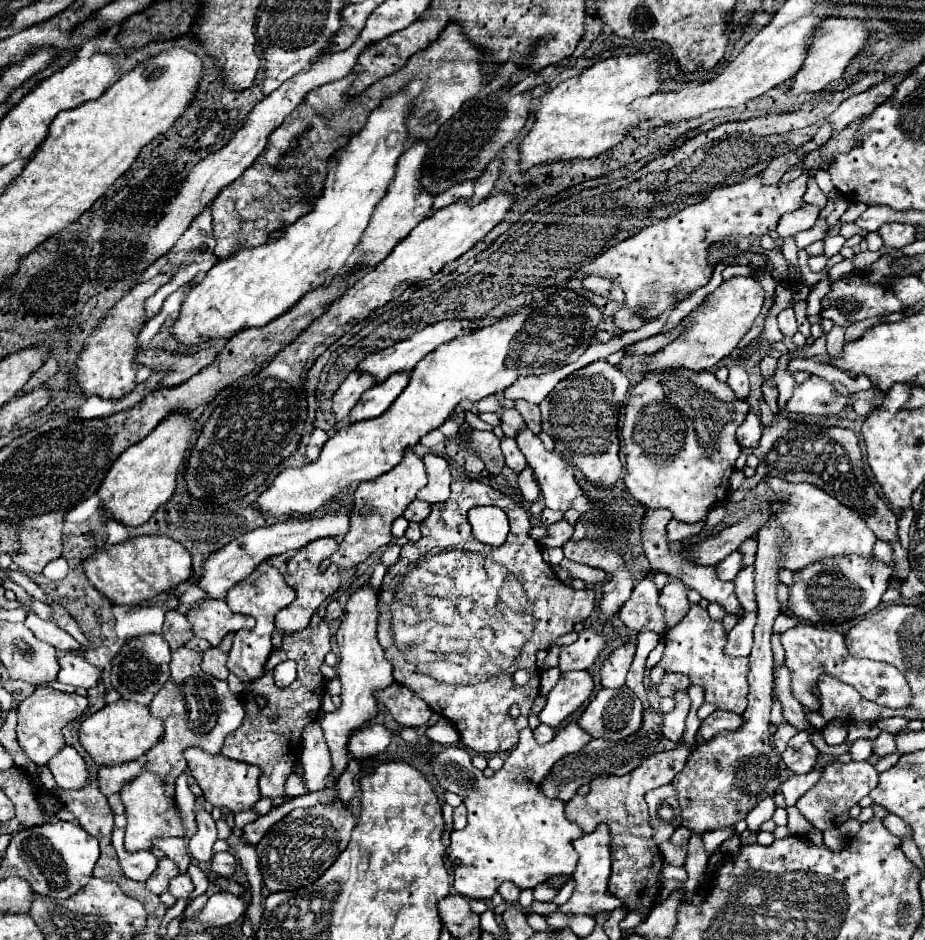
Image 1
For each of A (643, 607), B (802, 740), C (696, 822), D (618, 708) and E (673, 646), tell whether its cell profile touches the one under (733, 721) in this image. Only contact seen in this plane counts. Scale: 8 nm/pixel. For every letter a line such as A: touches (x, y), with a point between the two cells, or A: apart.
A: apart
B: apart
C: touches (724, 730)
D: apart
E: touches (730, 711)

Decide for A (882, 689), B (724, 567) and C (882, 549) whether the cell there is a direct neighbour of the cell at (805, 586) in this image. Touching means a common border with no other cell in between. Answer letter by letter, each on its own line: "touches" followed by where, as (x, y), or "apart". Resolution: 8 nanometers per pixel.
A: touches (809, 623)
B: apart
C: touches (883, 562)

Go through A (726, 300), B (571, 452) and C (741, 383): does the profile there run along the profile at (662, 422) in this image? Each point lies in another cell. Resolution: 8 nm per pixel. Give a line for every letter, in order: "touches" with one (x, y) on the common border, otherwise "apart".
A: touches (678, 368)
B: touches (627, 396)
C: touches (735, 393)

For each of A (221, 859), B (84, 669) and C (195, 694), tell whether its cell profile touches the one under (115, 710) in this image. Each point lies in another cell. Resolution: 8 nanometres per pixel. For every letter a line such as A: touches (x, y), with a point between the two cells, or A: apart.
A: apart
B: apart
C: touches (163, 730)

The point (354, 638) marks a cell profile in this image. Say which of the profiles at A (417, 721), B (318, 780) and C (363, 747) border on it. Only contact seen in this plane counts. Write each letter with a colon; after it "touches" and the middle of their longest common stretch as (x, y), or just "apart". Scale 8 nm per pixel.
A: touches (380, 691)
B: touches (327, 745)
C: touches (350, 737)

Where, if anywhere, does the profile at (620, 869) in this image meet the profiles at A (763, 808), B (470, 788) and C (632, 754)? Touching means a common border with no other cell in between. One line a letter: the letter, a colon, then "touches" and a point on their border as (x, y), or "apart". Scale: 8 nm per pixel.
A: apart
B: touches (572, 820)
C: touches (628, 772)

